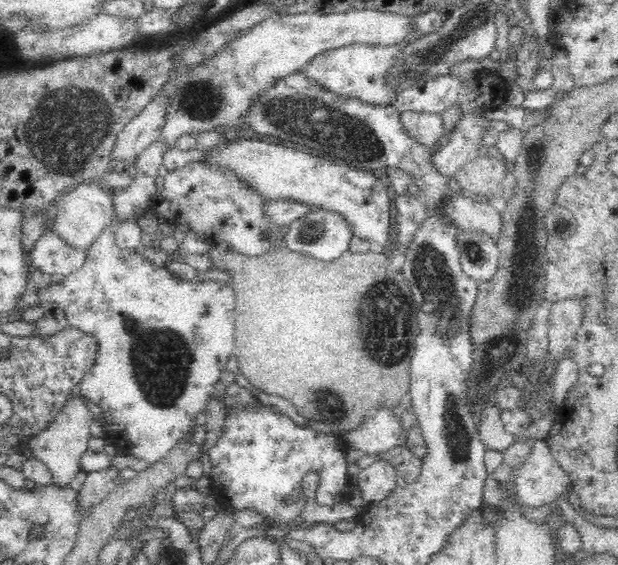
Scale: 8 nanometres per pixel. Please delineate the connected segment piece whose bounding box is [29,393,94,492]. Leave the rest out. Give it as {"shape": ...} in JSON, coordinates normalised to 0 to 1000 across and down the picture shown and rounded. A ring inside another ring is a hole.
{"shape":[[[113,697],[95,726],[91,740],[81,749],[81,754],[65,768],[58,768],[49,781],[49,789],[60,812],[71,819],[81,837],[84,837],[83,857],[97,865],[97,871],[108,871],[113,865],[113,853],[120,842],[136,828],[131,823],[131,811],[142,796],[142,779],[146,779],[146,752],[152,747],[150,731],[142,724],[139,704],[131,697]]]}

